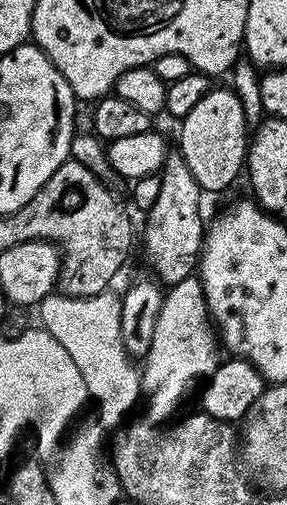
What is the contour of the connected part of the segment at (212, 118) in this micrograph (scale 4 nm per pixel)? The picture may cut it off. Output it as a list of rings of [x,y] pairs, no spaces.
[[[210,88],[209,93],[203,95],[203,99],[199,99],[199,103],[195,103],[195,107],[191,107],[191,111],[187,111],[185,117],[180,118],[179,125],[181,125],[179,150],[187,167],[190,168],[191,175],[194,176],[195,183],[202,191],[206,194],[221,193],[240,173],[242,176],[247,165],[247,150],[251,133],[250,130],[245,128],[243,105],[232,88]]]

